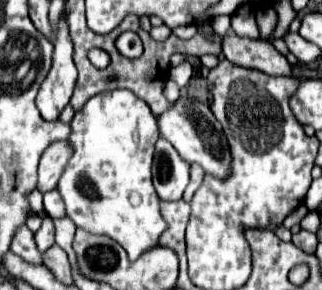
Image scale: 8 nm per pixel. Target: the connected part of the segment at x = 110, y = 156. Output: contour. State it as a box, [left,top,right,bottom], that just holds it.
[57,89,167,261]

